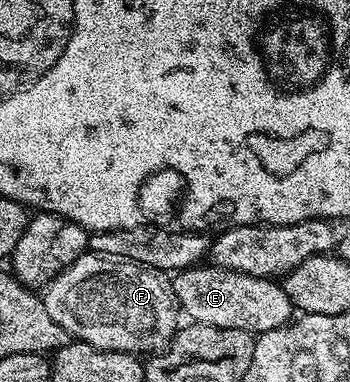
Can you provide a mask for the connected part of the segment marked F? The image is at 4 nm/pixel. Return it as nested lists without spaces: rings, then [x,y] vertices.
[[[89,251],[70,263],[46,286],[42,300],[50,319],[62,326],[69,338],[106,351],[163,353],[182,325],[181,306],[163,272],[103,253]]]

